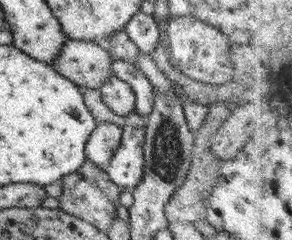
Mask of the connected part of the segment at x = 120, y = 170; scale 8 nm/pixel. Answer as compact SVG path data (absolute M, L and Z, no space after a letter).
M134 111L123 117L125 124L122 126L119 146L104 171L113 184L130 191L141 182L143 174L145 118L137 116Z

